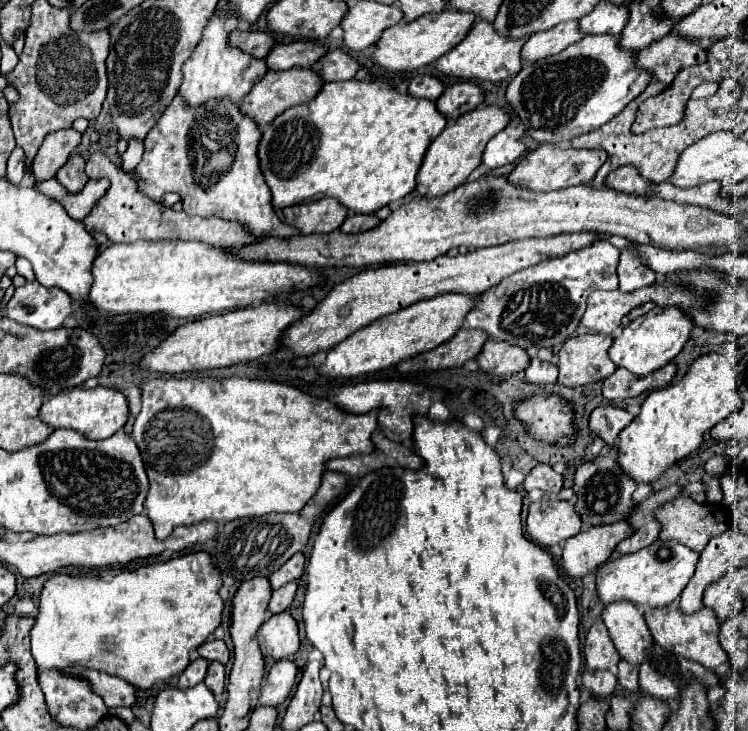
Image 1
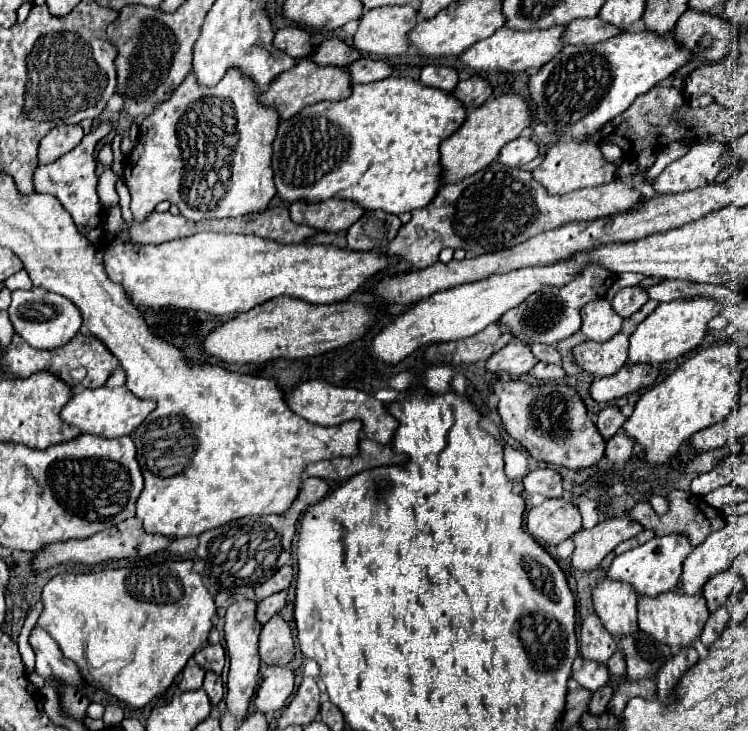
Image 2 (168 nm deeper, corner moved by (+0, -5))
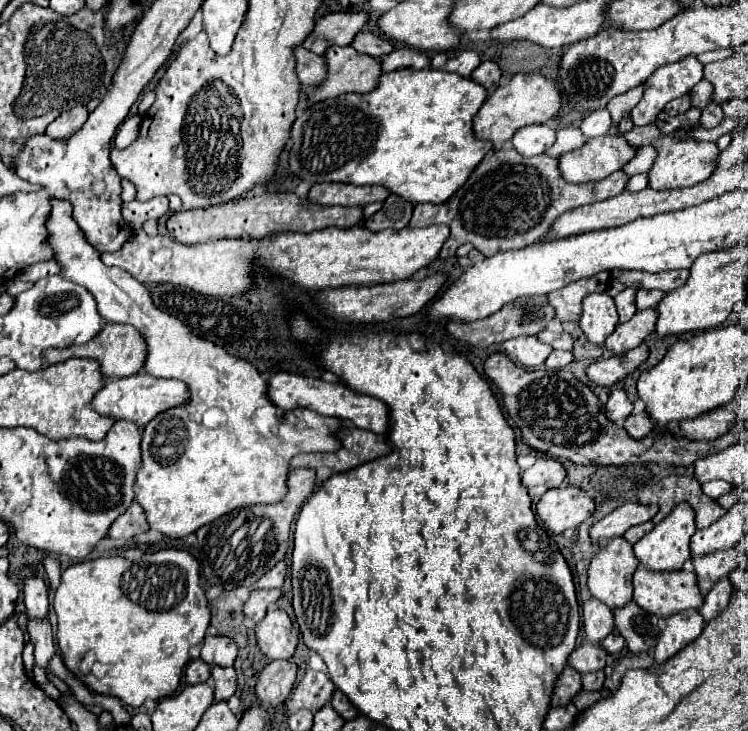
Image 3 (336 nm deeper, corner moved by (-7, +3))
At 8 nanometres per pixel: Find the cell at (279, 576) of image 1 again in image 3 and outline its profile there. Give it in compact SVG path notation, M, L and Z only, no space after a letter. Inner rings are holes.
M279 561L269 573L265 573L265 575L253 585L253 589L275 589L275 587L283 587L285 575L287 575L287 563L285 563L285 561Z

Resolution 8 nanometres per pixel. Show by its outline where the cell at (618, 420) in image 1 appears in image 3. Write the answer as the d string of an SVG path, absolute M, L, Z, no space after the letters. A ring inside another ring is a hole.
M615 389L615 391L609 395L609 401L607 401L607 405L605 405L605 415L607 415L607 419L619 425L619 423L623 423L623 421L631 415L631 411L633 411L633 405L627 401L625 391Z

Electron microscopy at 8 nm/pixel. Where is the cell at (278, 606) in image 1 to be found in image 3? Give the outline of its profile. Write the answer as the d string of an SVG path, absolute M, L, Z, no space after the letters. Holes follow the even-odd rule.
M255 589L255 591L251 591L251 597L245 603L243 611L249 619L253 619L257 623L265 617L269 605L273 605L279 597L281 597L281 589L263 589L263 591Z

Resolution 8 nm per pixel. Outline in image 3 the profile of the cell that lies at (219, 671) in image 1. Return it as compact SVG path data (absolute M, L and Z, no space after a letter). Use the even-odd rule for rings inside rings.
M213 667L211 681L215 687L215 701L227 701L237 687L237 677L233 667Z

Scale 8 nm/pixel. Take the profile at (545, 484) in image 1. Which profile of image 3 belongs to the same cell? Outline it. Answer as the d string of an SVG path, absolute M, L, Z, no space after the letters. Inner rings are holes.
M541 457L535 461L533 467L529 467L525 473L523 473L523 485L525 487L535 487L535 485L547 485L547 487L557 487L565 481L567 477L567 471L565 467L557 461L557 459L551 459L551 457Z

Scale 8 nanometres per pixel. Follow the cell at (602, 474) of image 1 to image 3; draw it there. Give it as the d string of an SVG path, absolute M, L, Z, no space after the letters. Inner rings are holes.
M645 413L631 415L631 417L625 419L625 431L633 439L643 439L645 435L651 433L651 429L653 429L653 423L651 423L651 419Z

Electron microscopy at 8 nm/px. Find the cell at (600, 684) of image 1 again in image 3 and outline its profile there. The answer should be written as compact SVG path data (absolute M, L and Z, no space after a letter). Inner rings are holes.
M585 643L585 645L579 645L569 655L569 663L579 673L595 673L595 671L605 669L605 665L607 665L607 651L603 647L595 647L591 643Z

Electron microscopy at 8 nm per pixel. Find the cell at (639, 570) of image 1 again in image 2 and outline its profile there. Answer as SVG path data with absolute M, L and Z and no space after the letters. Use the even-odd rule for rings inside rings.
M670 533L664 537L654 537L648 543L632 549L632 551L616 555L616 559L610 565L608 577L616 579L616 581L632 583L640 595L656 597L658 593L672 591L678 585L678 579L682 573L682 561L690 551L692 551L692 545L690 545L690 539L686 535Z

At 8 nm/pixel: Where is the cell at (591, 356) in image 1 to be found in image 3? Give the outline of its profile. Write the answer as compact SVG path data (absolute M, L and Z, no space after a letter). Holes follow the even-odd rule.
M655 309L637 311L631 321L617 325L617 329L607 337L603 347L611 355L623 355L631 351L633 347L641 345L643 339L647 339L655 331L655 321L657 321Z

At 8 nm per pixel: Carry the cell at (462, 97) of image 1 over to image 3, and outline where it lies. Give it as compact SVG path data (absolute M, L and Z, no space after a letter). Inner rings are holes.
M483 61L473 73L471 79L477 81L481 87L487 89L487 93L493 93L499 87L499 79L501 79L501 69L493 63L493 61Z

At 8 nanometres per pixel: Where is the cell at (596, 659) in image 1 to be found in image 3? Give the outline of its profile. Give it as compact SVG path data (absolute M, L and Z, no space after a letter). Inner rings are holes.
M591 597L583 603L583 629L593 645L601 645L603 637L607 637L615 629L613 611L599 599Z

